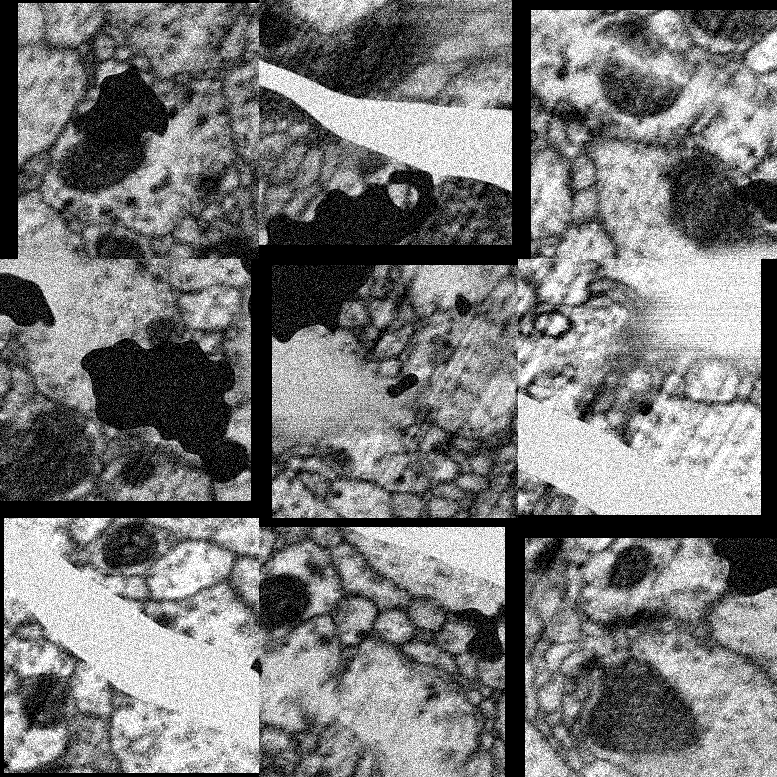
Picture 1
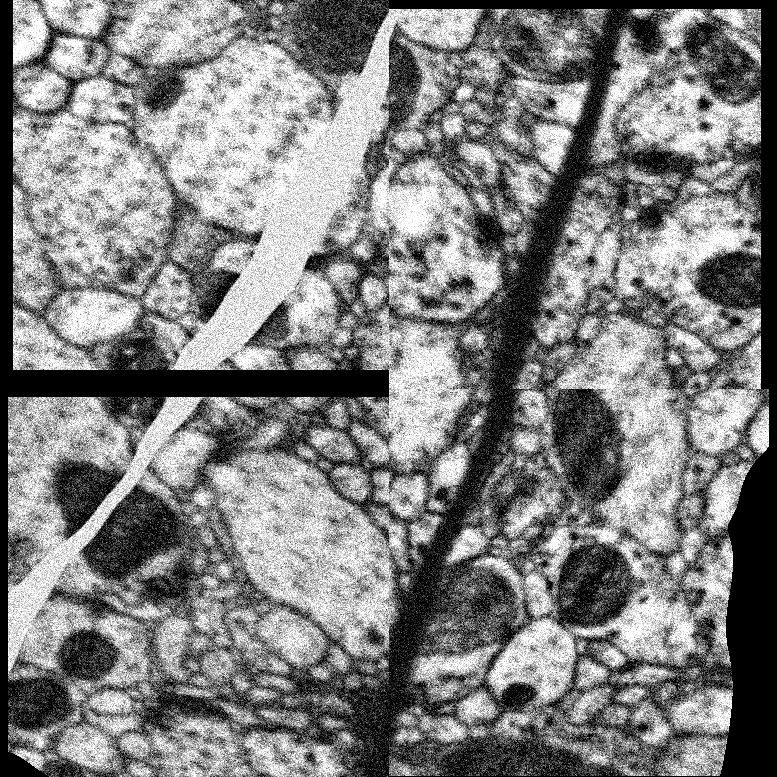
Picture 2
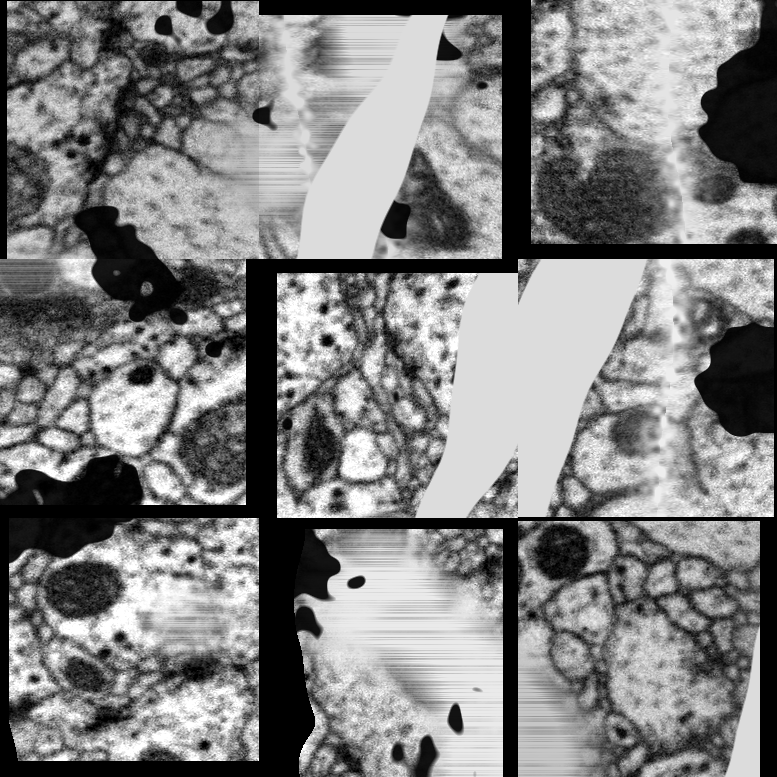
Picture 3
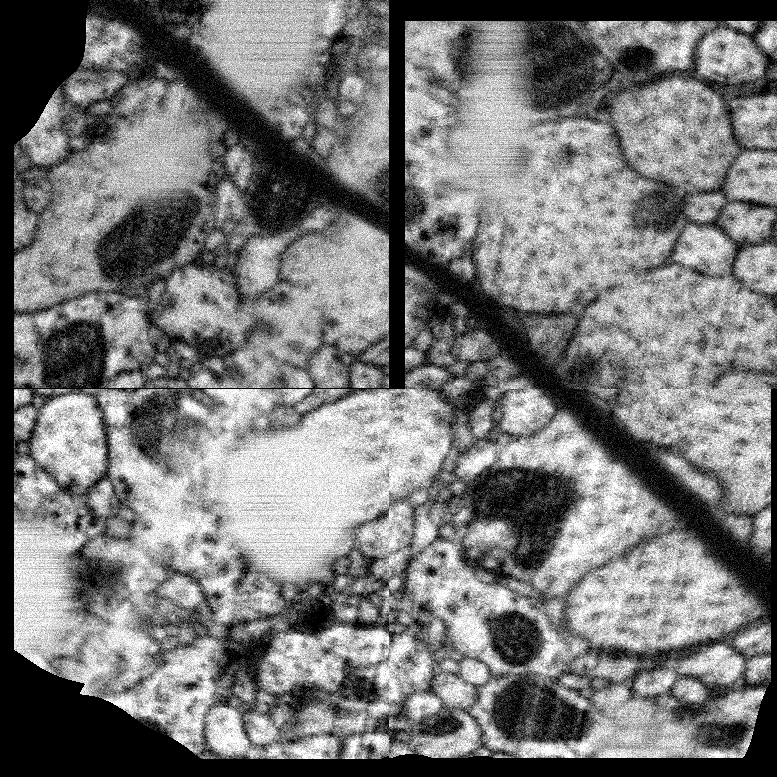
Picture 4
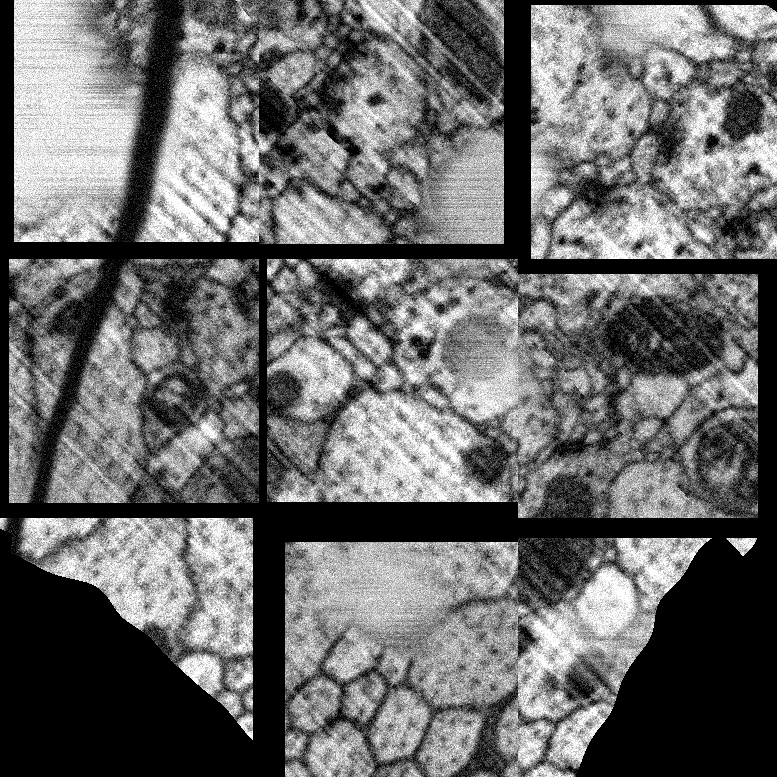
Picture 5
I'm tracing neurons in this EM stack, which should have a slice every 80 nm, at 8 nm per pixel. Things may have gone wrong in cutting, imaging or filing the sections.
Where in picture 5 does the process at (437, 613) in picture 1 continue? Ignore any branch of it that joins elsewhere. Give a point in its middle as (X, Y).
(246, 236)

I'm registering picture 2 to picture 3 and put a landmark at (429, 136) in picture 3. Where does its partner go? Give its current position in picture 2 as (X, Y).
(78, 582)

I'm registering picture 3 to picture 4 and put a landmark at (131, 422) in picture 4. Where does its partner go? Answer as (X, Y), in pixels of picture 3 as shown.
(185, 442)

